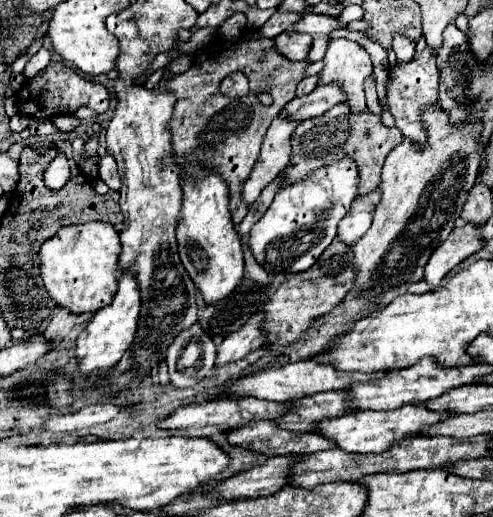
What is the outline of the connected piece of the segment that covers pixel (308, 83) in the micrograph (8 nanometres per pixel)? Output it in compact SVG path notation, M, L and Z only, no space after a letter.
M315 74L315 76L307 76L307 78L303 78L301 84L297 86L297 94L309 94L309 92L313 92L313 88L315 88L317 82L319 82L319 78L321 78L321 74Z

